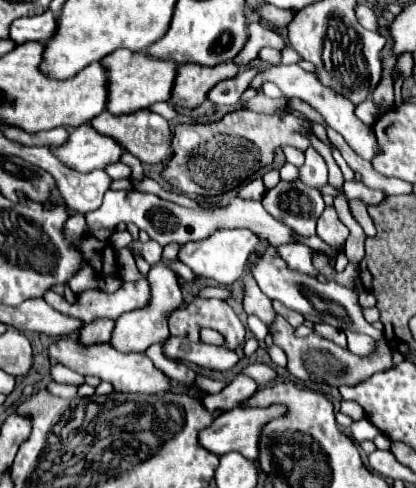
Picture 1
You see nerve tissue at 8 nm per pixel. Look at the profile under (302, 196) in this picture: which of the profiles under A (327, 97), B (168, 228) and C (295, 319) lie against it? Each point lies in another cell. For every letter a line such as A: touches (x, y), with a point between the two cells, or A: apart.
A: apart
B: touches (276, 218)
C: apart

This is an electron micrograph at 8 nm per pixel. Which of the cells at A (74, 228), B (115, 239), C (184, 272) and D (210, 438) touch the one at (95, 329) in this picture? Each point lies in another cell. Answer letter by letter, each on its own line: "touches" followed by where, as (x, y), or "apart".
A: apart
B: apart
C: apart
D: apart

